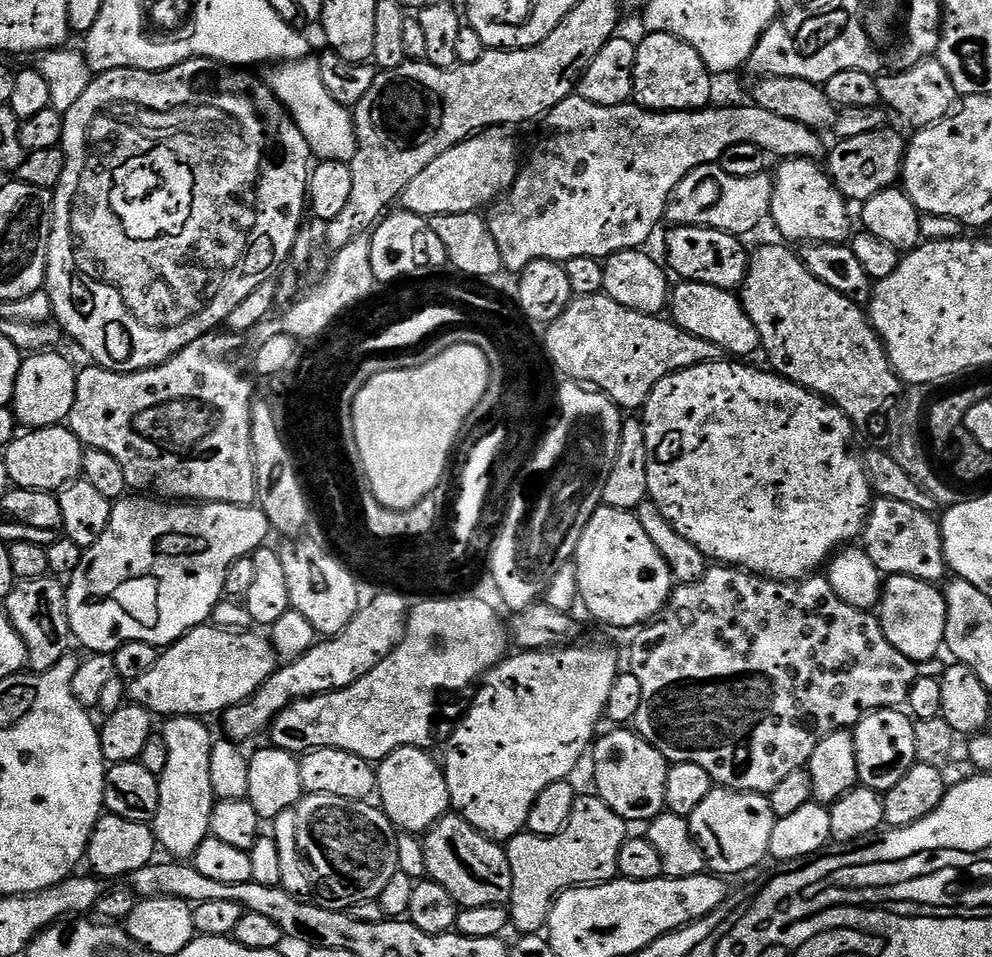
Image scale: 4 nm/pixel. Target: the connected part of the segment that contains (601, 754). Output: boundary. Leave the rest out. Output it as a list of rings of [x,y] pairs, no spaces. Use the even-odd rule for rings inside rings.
[[[616,726],[608,731],[612,732],[606,733],[604,737],[601,735],[590,748],[592,776],[596,779],[595,795],[625,822],[650,821],[665,811],[666,774],[670,761],[631,727]]]

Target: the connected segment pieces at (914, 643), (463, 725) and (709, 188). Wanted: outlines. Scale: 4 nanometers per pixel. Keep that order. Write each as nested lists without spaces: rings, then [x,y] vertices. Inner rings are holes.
[[[909,576],[887,577],[880,594],[878,619],[890,646],[916,661],[917,665],[924,666],[944,648],[946,602],[943,591],[935,584]]]
[[[565,646],[551,650],[520,650],[515,653],[517,656],[509,655],[501,660],[495,668],[484,673],[482,683],[475,689],[475,692],[477,692],[476,697],[472,700],[472,705],[469,708],[467,705],[466,711],[461,715],[456,727],[452,730],[452,735],[446,741],[446,747],[443,749],[445,752],[442,767],[446,778],[446,786],[450,790],[451,807],[454,809],[455,815],[461,816],[466,822],[470,822],[470,826],[474,826],[494,841],[507,842],[513,840],[515,836],[519,836],[521,832],[527,829],[530,806],[534,806],[534,798],[538,798],[538,794],[542,794],[542,790],[546,790],[546,786],[550,786],[559,780],[568,780],[571,777],[571,772],[579,766],[580,759],[583,756],[585,759],[586,753],[597,735],[596,723],[605,719],[606,698],[610,698],[610,690],[622,671],[620,660],[616,657],[616,652],[612,648],[572,647],[576,646]]]
[[[719,163],[703,164],[690,170],[690,174],[686,174],[686,178],[674,186],[674,194],[670,194],[664,211],[664,220],[672,226],[697,224],[744,238],[747,232],[754,231],[763,220],[769,219],[773,194],[774,180],[767,171],[750,178],[734,178],[734,174],[726,174]]]

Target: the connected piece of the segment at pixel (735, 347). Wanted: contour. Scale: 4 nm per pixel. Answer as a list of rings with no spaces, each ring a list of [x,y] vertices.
[[[693,280],[677,285],[670,292],[670,319],[682,330],[690,330],[690,334],[698,334],[698,338],[714,342],[714,346],[722,346],[724,352],[734,358],[748,358],[744,356],[761,351],[758,326],[750,322],[750,314],[746,314],[740,305],[739,295],[735,291]]]

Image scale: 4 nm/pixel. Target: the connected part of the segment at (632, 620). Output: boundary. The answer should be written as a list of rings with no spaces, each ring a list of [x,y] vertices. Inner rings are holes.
[[[602,506],[586,522],[574,557],[578,574],[579,603],[596,620],[612,628],[639,629],[660,615],[672,597],[674,581],[666,558],[650,542],[635,511]]]

